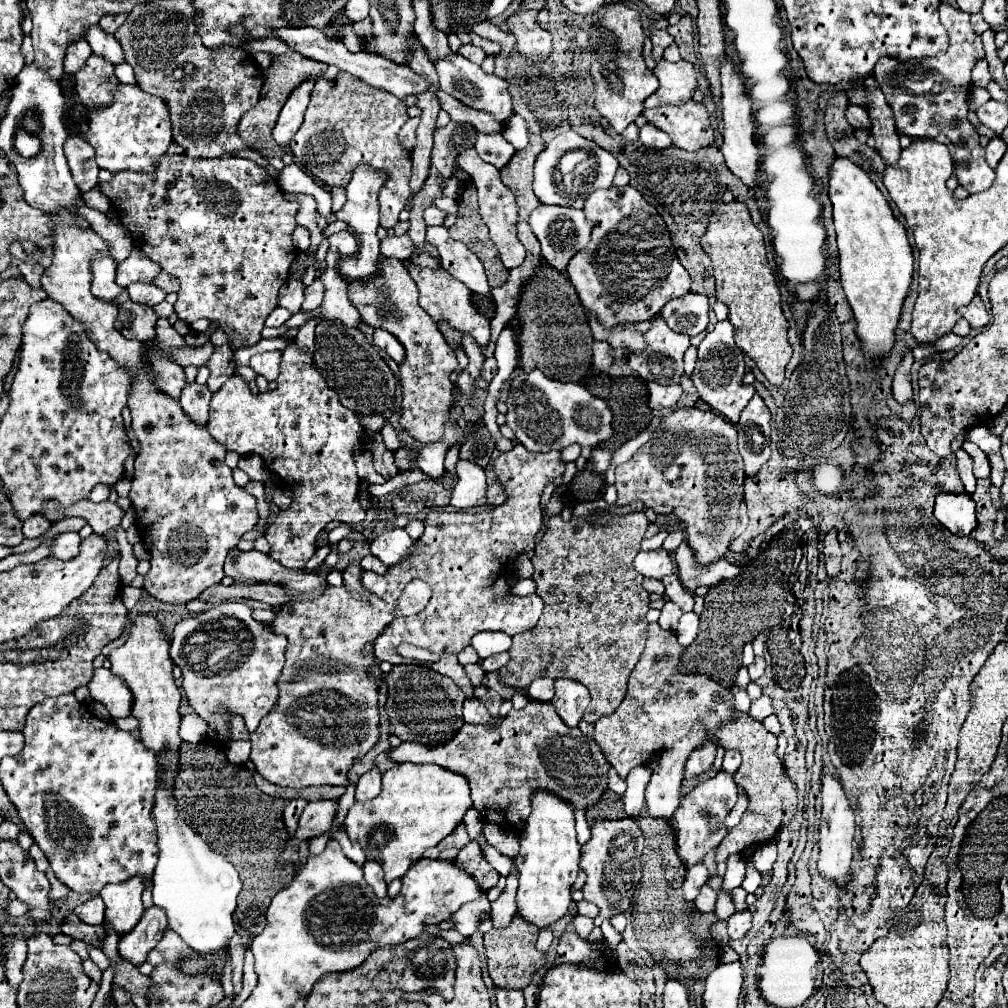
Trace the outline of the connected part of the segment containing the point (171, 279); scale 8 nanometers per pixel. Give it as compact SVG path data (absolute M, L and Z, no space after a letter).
M161 272L155 280L153 280L155 286L159 286L161 290L165 292L177 292L179 290L179 280L175 276L169 276L167 272Z

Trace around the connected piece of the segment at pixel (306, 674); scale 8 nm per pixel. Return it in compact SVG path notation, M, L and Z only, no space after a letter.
M423 580L409 582L395 606L385 604L367 590L351 592L341 584L327 586L323 594L313 600L291 602L275 612L269 628L289 640L285 648L285 666L279 676L279 704L275 706L275 712L265 716L263 724L259 724L251 734L251 762L265 780L297 790L305 786L347 784L347 772L351 766L359 762L379 740L379 678L367 672L377 664L377 658L373 654L363 654L363 648L373 644L395 616L417 614L427 606L427 600L431 600L431 586Z

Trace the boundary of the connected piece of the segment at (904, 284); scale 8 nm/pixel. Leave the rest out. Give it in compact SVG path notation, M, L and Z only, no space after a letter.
M837 158L831 164L829 172L829 198L833 204L833 222L837 230L837 246L839 246L839 268L841 268L841 284L845 288L847 300L853 308L857 322L857 336L863 344L863 352L869 358L887 356L887 352L895 344L895 326L901 316L901 306L907 296L911 276L913 276L913 254L907 242L907 234L903 224L893 216L885 196L871 182L869 174L853 164L847 158Z

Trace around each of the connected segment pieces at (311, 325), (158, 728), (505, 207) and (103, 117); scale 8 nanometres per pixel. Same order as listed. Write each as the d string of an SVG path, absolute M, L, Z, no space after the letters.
M317 318L309 320L305 326L299 328L297 332L297 338L295 338L295 344L299 344L299 348L303 348L303 352L307 354L313 354L315 352L315 326L317 326Z
M139 614L129 628L129 638L125 640L123 646L115 648L109 654L111 660L111 672L117 674L127 682L127 686L133 692L133 712L131 716L137 718L139 732L141 732L141 742L155 750L157 754L167 748L167 756L171 760L171 768L165 772L165 782L169 788L173 788L175 776L179 772L179 724L181 724L181 714L179 714L179 704L181 704L181 692L173 682L173 662L169 658L169 638L163 628L163 624L151 616L151 614Z
M467 148L459 154L457 158L457 166L463 168L471 178L473 178L473 184L477 188L477 194L479 194L479 212L481 212L481 218L485 222L485 226L489 228L489 234L493 238L493 242L497 244L499 248L499 254L501 254L501 260L505 264L505 268L517 268L519 264L523 264L525 260L525 248L523 244L517 240L515 236L515 224L517 224L517 204L515 204L515 196L511 194L511 190L507 190L503 184L501 184L501 176L499 176L499 170L487 162L483 162L479 158L479 154L475 152L475 148Z
M119 84L113 92L113 102L103 108L89 110L85 140L95 148L97 166L119 174L125 170L151 174L157 168L157 158L163 156L173 142L167 104L143 92L135 84Z

